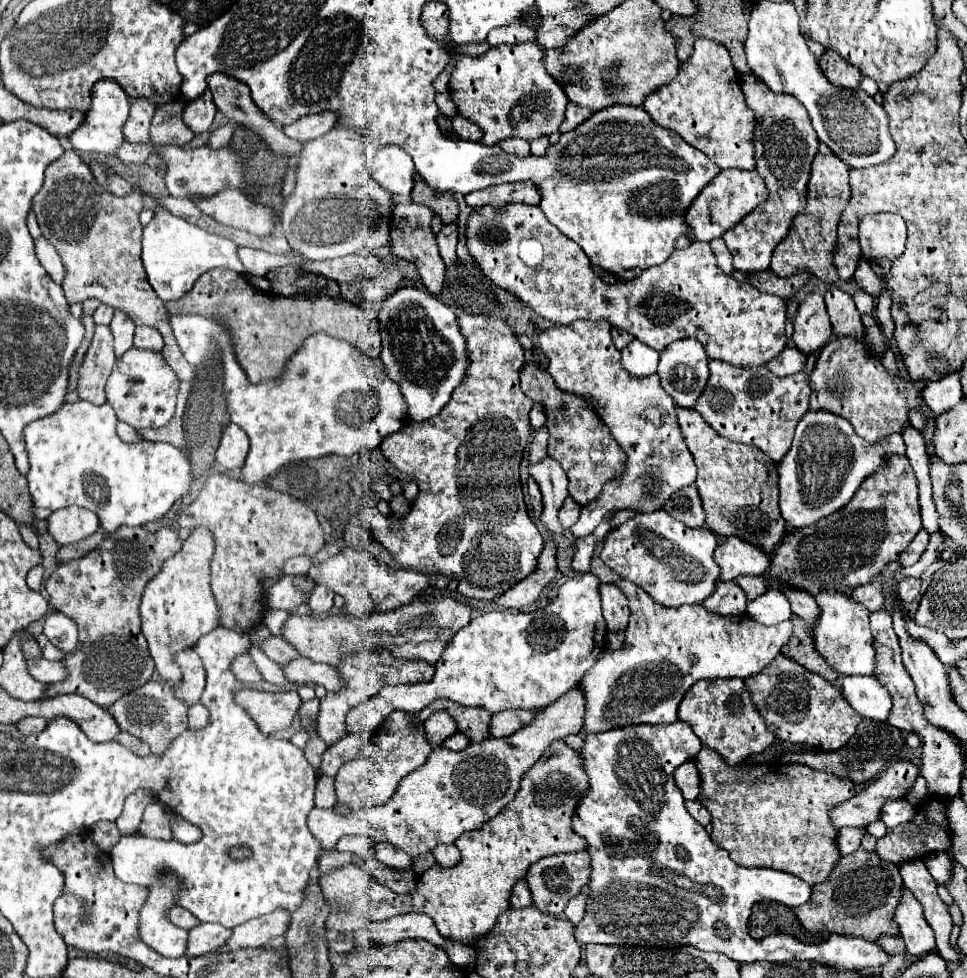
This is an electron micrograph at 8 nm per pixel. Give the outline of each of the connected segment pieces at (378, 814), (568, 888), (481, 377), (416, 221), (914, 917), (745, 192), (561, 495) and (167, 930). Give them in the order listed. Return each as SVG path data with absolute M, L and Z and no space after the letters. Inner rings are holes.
M574 687L548 705L534 723L516 731L516 735L504 739L490 737L486 743L470 743L462 751L436 747L420 769L402 779L388 803L348 815L340 815L334 809L314 807L308 815L308 827L326 851L334 849L342 835L366 835L376 843L392 843L410 857L428 855L436 845L454 843L462 833L478 829L498 815L498 811L516 797L522 775L540 759L544 749L554 739L580 733L582 715L582 691ZM478 801L490 801L490 805L482 805Z
M582 851L582 853L562 853L562 855L552 855L552 857L544 857L538 863L534 863L528 869L526 881L530 885L532 891L532 899L534 905L550 915L560 915L566 907L566 903L578 895L582 891L582 887L588 883L590 879L590 853Z
M458 315L458 325L462 327L462 333L466 335L468 347L470 347L470 371L466 373L466 379L460 383L460 387L454 389L454 395L450 399L450 403L432 419L422 421L422 423L408 423L406 427L402 427L402 431L388 435L382 443L382 455L400 471L408 473L420 493L416 503L412 505L410 513L404 519L394 519L394 517L380 517L380 513L376 513L370 521L370 534L371 536L388 549L388 553L404 567L404 569L414 569L414 571L424 571L424 573L440 573L440 575L450 575L454 579L458 579L458 591L468 597L468 599L478 599L478 601L494 601L498 599L498 595L504 595L510 587L514 587L514 583L526 579L528 575L532 575L536 571L538 565L538 557L544 549L544 539L540 535L540 531L536 529L536 525L532 523L532 519L528 517L528 509L524 503L524 495L522 495L522 485L520 485L520 461L522 461L522 453L524 447L528 445L530 439L530 423L528 423L528 411L534 405L530 397L524 395L524 391L520 389L520 369L524 365L524 349L520 345L520 341L516 339L514 331L500 319L500 317L488 317L488 315Z
M408 203L408 205L396 205L394 207L394 227L392 227L392 253L396 257L402 257L406 261L414 261L418 265L422 283L426 285L426 289L430 293L440 293L442 285L444 285L444 261L438 253L438 241L436 241L436 233L432 231L430 223L434 219L434 211L430 211L430 207L426 205L416 205L416 203Z
M902 887L902 899L896 907L894 919L900 927L900 935L906 943L906 951L910 955L920 957L920 955L936 951L934 931L928 925L928 921L924 919L922 905L906 887Z
M724 169L710 181L710 185L704 187L694 207L690 207L690 211L686 213L686 219L694 227L694 235L698 241L712 241L716 237L722 237L730 227L736 227L754 207L758 207L766 199L768 187L756 169Z
M546 457L544 461L530 467L530 475L536 479L536 483L542 491L544 511L542 511L540 521L550 531L550 535L554 535L554 537L564 535L564 529L558 521L558 511L568 497L568 477L566 477L564 469L558 465L558 461Z
M172 873L162 875L156 885L148 887L148 897L140 909L140 939L162 957L182 957L186 951L188 931L176 927L166 911L174 907L174 895L180 883Z

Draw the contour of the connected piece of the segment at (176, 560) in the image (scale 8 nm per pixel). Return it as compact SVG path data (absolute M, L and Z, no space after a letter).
M196 527L182 549L164 561L162 571L144 589L140 603L142 633L148 641L158 675L168 683L178 683L182 679L182 671L174 657L180 651L194 647L202 635L218 627L218 607L210 591L210 563L214 549L216 543L212 533L206 527Z

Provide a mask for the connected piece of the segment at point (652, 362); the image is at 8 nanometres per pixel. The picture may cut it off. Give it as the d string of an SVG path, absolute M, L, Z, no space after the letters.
M634 339L634 343L630 343L626 349L622 349L622 367L634 375L656 373L658 359L660 359L660 353L654 351L652 347L646 347L638 339Z

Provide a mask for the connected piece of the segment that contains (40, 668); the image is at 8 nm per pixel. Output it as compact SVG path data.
M44 657L40 659L28 659L28 671L34 679L50 685L50 683L62 683L68 677L68 669L64 661L48 661Z

